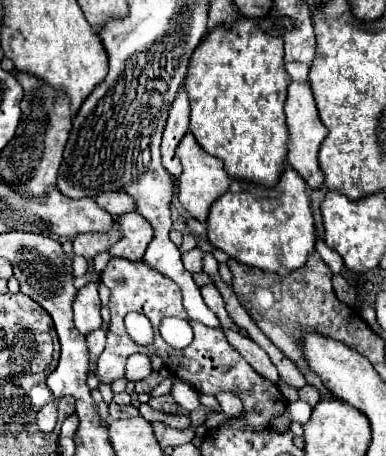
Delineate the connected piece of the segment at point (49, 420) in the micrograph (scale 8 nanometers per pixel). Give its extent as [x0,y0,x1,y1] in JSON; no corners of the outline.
[37,404,57,433]

